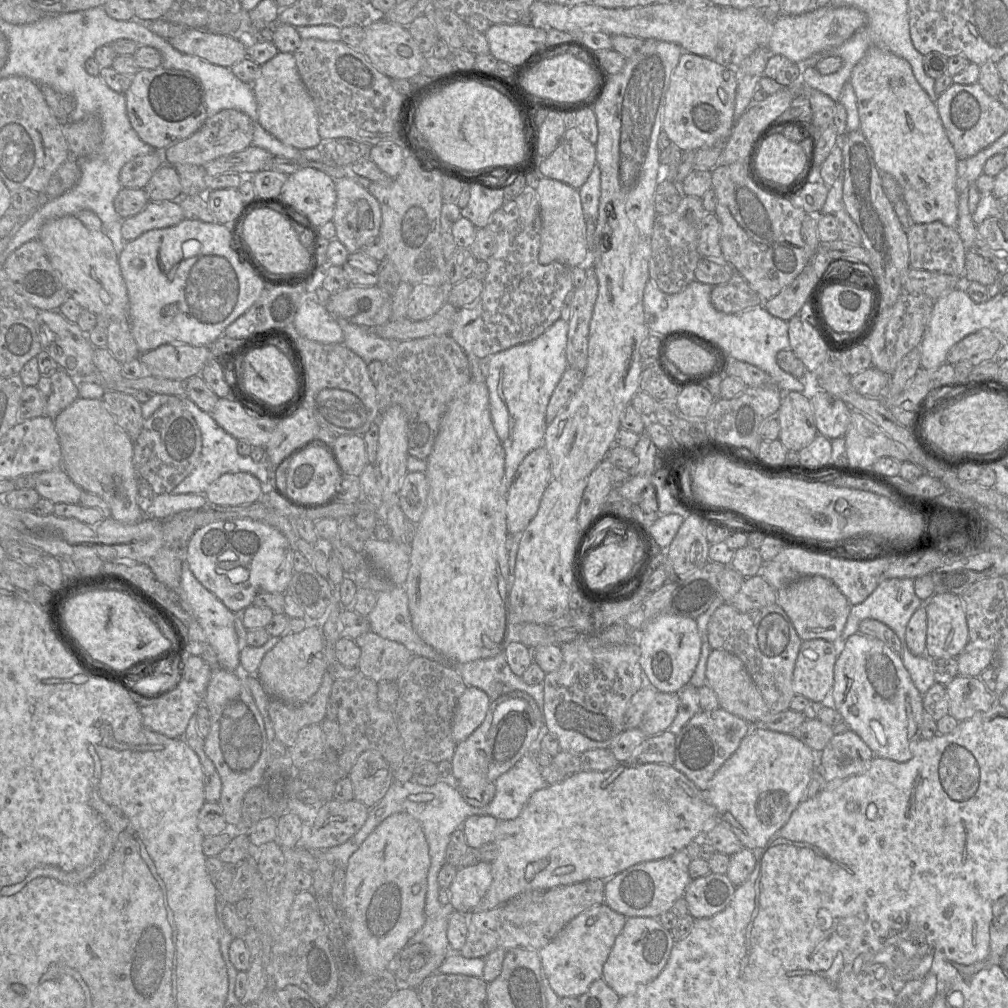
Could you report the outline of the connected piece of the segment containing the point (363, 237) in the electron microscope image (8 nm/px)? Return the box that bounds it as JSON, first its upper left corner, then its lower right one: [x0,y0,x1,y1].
[332,177,382,253]

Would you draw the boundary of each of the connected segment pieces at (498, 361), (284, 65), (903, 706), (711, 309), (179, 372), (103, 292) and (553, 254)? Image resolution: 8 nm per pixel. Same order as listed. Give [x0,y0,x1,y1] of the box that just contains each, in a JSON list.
[[481,318,568,496],[252,52,321,150],[826,632,924,762],[643,278,804,392],[139,343,210,380],[38,215,129,318],[527,172,592,268]]

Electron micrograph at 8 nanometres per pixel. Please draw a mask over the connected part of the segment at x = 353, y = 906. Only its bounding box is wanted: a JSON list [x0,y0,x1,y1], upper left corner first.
[342,812,430,972]

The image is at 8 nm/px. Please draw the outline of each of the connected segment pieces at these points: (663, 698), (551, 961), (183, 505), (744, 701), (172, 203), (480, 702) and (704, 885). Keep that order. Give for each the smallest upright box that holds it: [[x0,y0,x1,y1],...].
[[638,693,679,737],[538,902,627,997],[143,494,208,520],[706,649,770,725],[121,200,183,241],[452,687,489,744],[684,872,735,919]]

